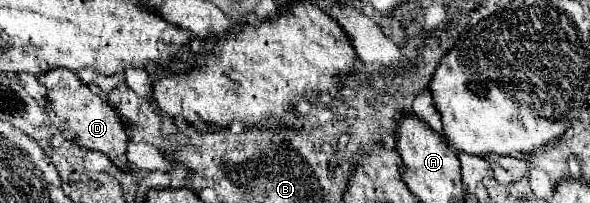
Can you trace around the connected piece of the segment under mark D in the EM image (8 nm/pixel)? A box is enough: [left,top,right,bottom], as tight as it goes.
[38,69,128,171]

